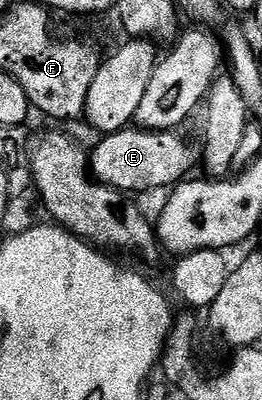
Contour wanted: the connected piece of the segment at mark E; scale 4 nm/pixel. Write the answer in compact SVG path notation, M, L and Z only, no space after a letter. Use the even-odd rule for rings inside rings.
M128 128L118 130L115 134L108 134L98 139L95 151L89 154L89 169L99 182L115 190L122 190L131 196L143 194L146 190L163 190L174 188L188 177L187 174L194 166L197 166L197 150L190 146L185 139L175 130L145 130L142 128Z

